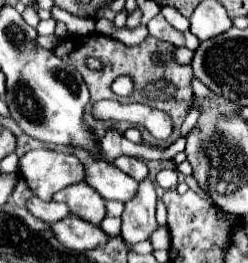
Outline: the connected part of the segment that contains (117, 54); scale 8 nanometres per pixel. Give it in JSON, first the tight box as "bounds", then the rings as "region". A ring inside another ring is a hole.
{"bounds":[56,35,194,143],"region":[[[70,35],[68,39],[64,39],[56,49],[56,55],[60,55],[60,59],[64,59],[64,63],[68,63],[70,67],[74,69],[80,69],[84,71],[84,81],[90,89],[90,107],[100,101],[100,99],[118,99],[110,85],[114,81],[114,75],[132,75],[132,79],[136,81],[134,83],[134,93],[130,97],[130,101],[136,101],[136,103],[146,103],[150,107],[156,107],[156,109],[162,109],[166,111],[172,121],[174,121],[174,133],[170,137],[170,143],[174,143],[178,137],[180,137],[180,127],[184,123],[184,117],[188,115],[188,111],[192,109],[192,99],[194,99],[194,91],[192,91],[192,67],[190,65],[180,65],[174,61],[174,51],[176,47],[166,43],[166,41],[160,41],[152,35],[148,35],[140,45],[136,47],[128,47],[112,37],[106,37],[106,35],[86,35],[80,39],[80,35]],[[158,51],[164,55],[164,61],[160,65],[154,65],[150,55]],[[86,59],[98,59],[102,63],[102,69],[90,69],[86,65]]]}

